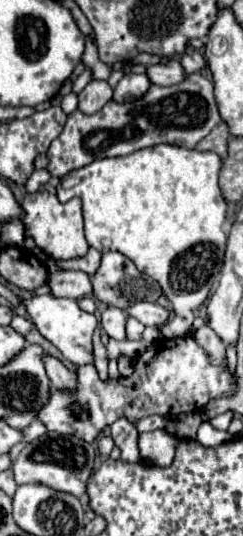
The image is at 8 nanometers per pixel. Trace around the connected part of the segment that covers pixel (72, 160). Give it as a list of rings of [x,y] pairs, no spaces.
[[[193,73],[187,77],[187,81],[173,87],[153,85],[137,101],[109,101],[93,115],[85,115],[81,111],[67,115],[67,123],[61,135],[47,149],[47,171],[51,177],[65,177],[69,171],[81,169],[95,159],[129,155],[137,149],[153,147],[159,143],[193,149],[219,123],[221,117],[213,95],[213,83],[201,73]]]

